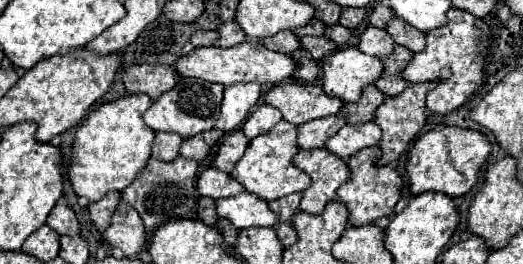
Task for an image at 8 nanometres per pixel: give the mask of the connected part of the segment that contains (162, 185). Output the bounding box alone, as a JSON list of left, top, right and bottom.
[123,156,197,234]

